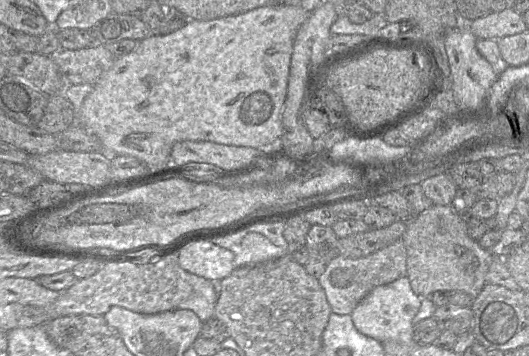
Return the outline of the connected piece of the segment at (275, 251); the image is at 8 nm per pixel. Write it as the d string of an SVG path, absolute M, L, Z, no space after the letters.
M250 233L243 238L238 252L234 254L235 268L237 268L281 258L288 254L288 250L274 245L262 234Z

